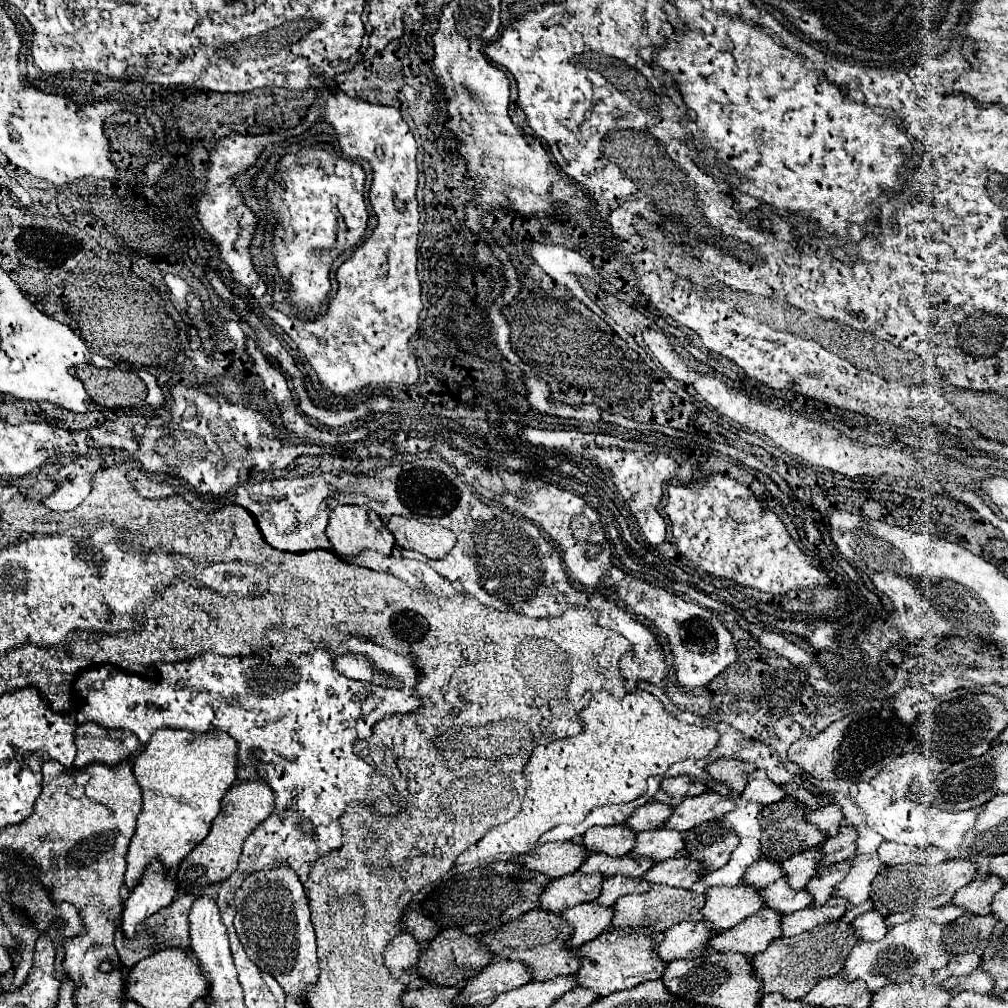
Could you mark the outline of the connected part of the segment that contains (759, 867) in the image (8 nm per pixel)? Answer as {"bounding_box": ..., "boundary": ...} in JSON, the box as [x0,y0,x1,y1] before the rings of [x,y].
{"bounding_box":[741,859,783,889],"boundary":[[[759,859],[747,867],[741,883],[747,887],[753,887],[753,889],[765,889],[767,885],[771,885],[773,881],[777,881],[781,877],[783,877],[783,871],[781,871],[779,863]]]}

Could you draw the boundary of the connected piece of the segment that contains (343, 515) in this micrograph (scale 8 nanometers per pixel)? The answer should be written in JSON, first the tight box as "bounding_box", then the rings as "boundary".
{"bounding_box":[327,505,395,561],"boundary":[[[343,505],[343,507],[335,507],[331,517],[329,517],[329,525],[327,525],[327,537],[333,545],[333,551],[351,561],[355,559],[361,551],[365,549],[373,549],[379,551],[383,555],[391,555],[393,547],[395,547],[395,537],[389,533],[389,529],[385,527],[385,523],[379,519],[379,515],[369,509],[369,507],[359,507],[359,505]]]}

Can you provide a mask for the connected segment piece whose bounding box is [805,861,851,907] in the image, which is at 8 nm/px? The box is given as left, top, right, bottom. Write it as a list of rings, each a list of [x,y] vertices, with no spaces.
[[[843,861],[843,863],[831,865],[831,867],[817,869],[815,877],[811,877],[805,887],[805,891],[811,893],[811,897],[813,897],[813,903],[809,907],[823,905],[831,897],[835,883],[839,883],[849,873],[849,867],[851,867],[851,861]]]

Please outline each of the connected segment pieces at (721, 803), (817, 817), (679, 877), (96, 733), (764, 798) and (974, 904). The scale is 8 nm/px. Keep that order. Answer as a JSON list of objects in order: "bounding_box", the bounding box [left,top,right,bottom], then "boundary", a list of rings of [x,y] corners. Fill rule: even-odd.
[{"bounding_box":[663,791,735,831],"boundary":[[[705,791],[703,795],[687,797],[679,805],[673,805],[673,813],[663,825],[675,831],[687,831],[699,823],[713,821],[729,813],[733,807],[735,807],[733,799]]]},{"bounding_box":[805,805,843,837],"boundary":[[[827,805],[827,807],[821,807],[821,809],[815,809],[815,811],[809,811],[805,815],[805,819],[813,825],[819,827],[819,831],[823,829],[823,833],[827,837],[835,837],[839,833],[839,825],[843,821],[843,815],[839,811],[837,805]]]},{"bounding_box":[643,855,703,889],"boundary":[[[677,855],[673,859],[667,859],[663,863],[655,863],[643,879],[651,885],[669,885],[669,887],[683,887],[689,889],[703,873],[703,867],[699,861],[691,861],[689,857]]]},{"bounding_box":[75,721,141,769],"boundary":[[[91,721],[77,727],[75,745],[77,745],[75,769],[83,769],[91,763],[115,767],[121,761],[133,759],[133,755],[141,747],[139,739],[133,733],[107,731]]]},{"bounding_box":[741,771,781,805],"boundary":[[[753,771],[749,775],[749,781],[747,781],[741,797],[745,797],[747,801],[753,801],[757,805],[771,805],[781,799],[781,787],[771,783],[763,771]]]},{"bounding_box":[951,877,1005,915],"boundary":[[[997,877],[975,879],[969,885],[961,887],[955,893],[955,897],[951,899],[951,903],[963,907],[971,915],[989,915],[991,913],[991,899],[1001,887],[1005,887],[1005,883],[999,881]]]}]

